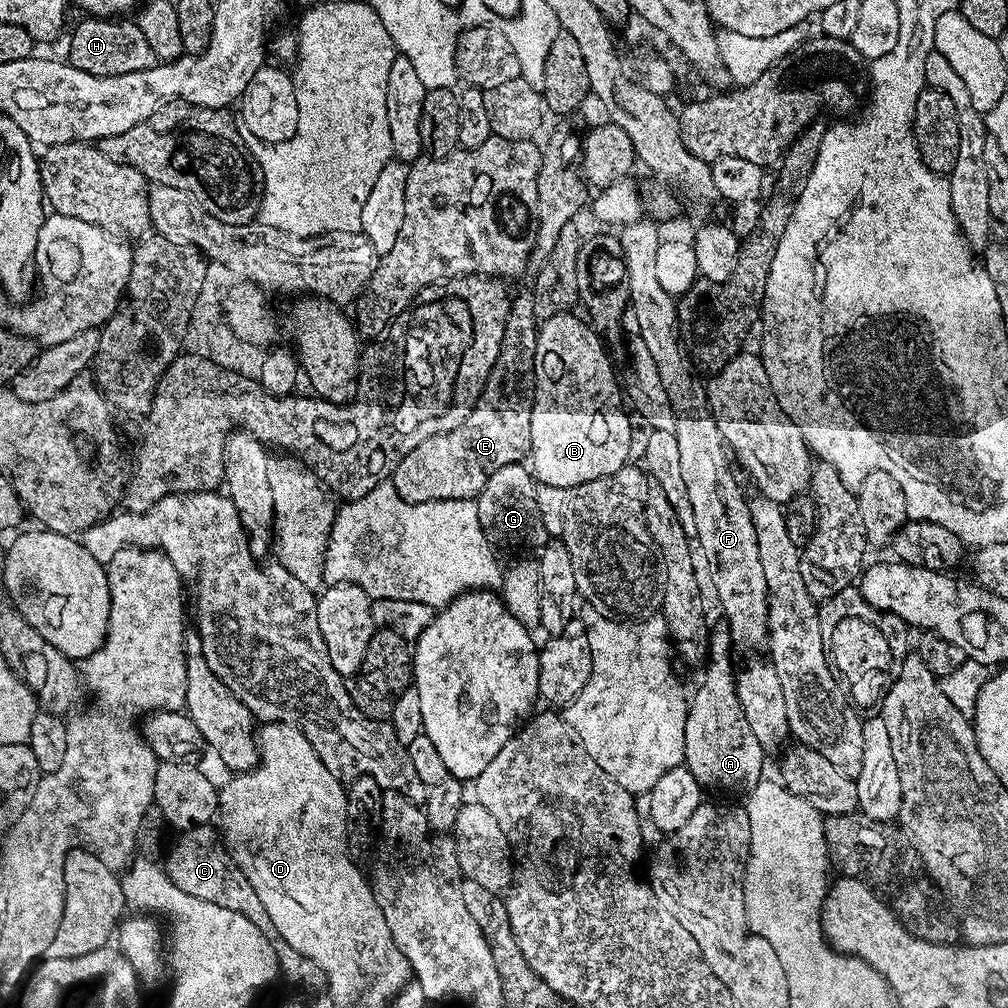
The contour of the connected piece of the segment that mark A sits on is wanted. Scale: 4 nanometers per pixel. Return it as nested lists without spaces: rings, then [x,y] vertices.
[[[720,626],[720,629],[713,631],[708,637],[708,659],[703,665],[704,681],[696,688],[696,693],[691,693],[690,703],[688,706],[688,713],[686,714],[686,742],[684,743],[684,764],[690,770],[690,774],[694,774],[694,778],[700,783],[701,789],[708,790],[708,788],[717,788],[720,792],[741,792],[747,794],[751,792],[752,787],[761,780],[765,775],[764,759],[766,753],[762,745],[758,742],[758,738],[754,738],[754,730],[750,730],[750,722],[746,722],[746,714],[742,710],[742,702],[738,702],[738,694],[736,693],[736,675],[734,667],[732,668],[732,652],[734,653],[734,643],[732,636],[728,633],[727,627]]]

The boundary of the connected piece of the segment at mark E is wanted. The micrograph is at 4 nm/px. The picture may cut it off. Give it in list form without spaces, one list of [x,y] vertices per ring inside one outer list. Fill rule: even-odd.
[[[531,295],[516,296],[504,327],[500,357],[468,421],[449,432],[414,446],[392,471],[390,483],[406,502],[425,504],[431,500],[471,500],[498,470],[529,459],[530,418],[536,400],[536,333],[538,321]]]

